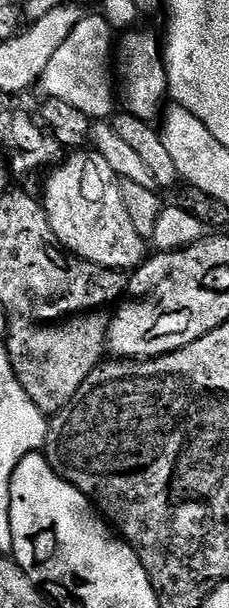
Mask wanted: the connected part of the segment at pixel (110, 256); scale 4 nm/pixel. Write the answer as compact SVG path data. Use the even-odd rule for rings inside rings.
M74 151L67 157L70 158L66 162L63 160L49 170L44 196L46 218L58 244L75 257L82 257L105 269L137 269L148 256L148 241L136 231L128 210L124 208L124 195L120 195L122 181L116 171L108 167L97 151Z

